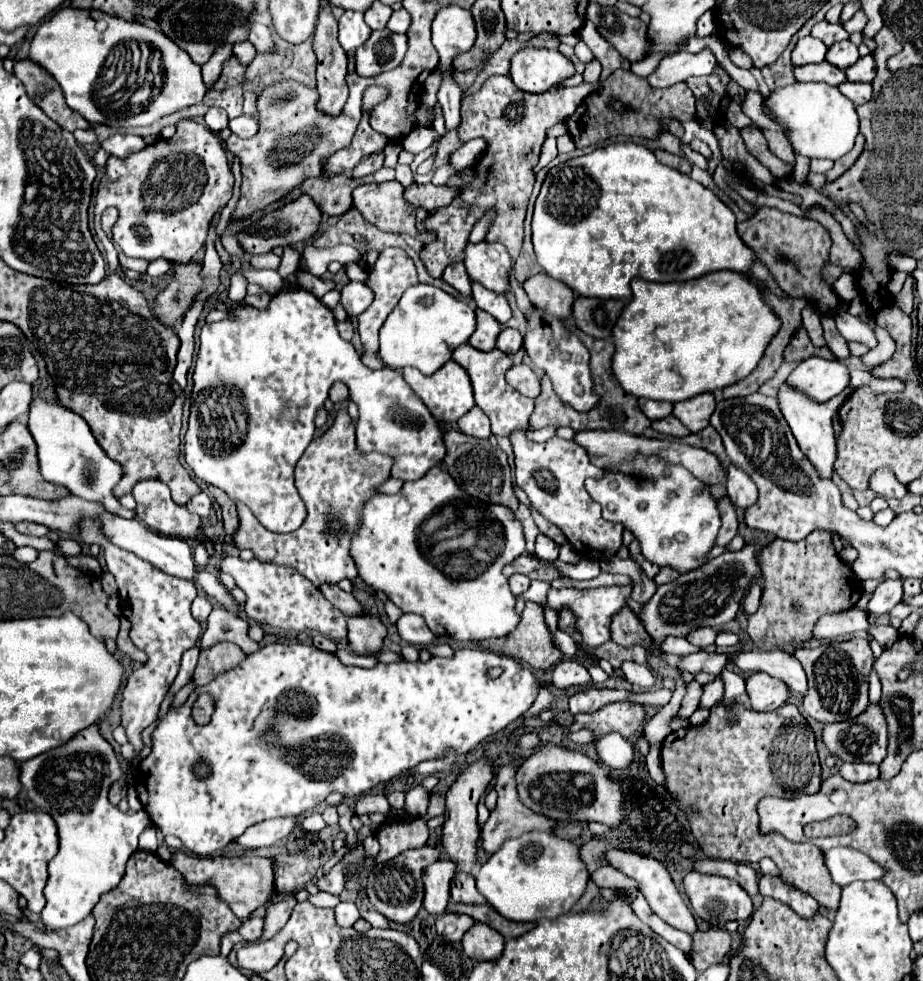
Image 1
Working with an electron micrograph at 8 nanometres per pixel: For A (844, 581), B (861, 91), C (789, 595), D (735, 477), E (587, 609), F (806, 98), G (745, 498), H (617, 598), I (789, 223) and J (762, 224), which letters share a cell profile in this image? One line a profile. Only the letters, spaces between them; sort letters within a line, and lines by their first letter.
A C
B
D G
E H
F
I J

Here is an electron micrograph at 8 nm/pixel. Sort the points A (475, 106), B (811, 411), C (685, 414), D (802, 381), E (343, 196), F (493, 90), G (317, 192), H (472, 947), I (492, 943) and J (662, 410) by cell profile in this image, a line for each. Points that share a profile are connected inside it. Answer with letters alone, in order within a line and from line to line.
A F
B
C
D
E G
H I
J

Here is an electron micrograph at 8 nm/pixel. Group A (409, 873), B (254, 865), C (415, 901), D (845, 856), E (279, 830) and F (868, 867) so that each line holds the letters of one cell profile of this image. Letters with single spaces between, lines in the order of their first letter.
A C
B
D F
E

